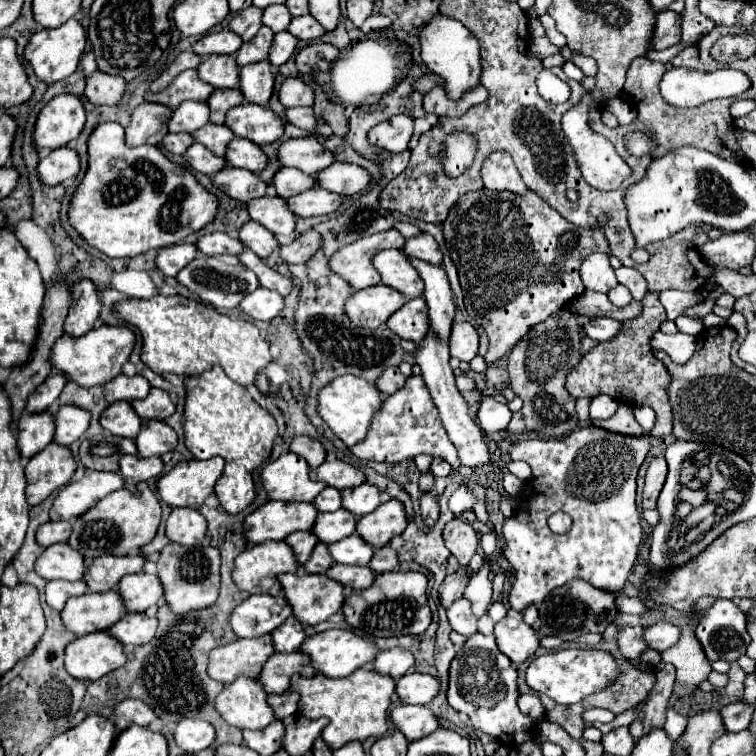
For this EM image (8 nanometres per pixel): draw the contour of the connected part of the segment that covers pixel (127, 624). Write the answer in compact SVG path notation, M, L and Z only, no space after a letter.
M126 614L122 620L118 620L108 632L118 638L124 646L142 646L152 640L156 634L158 620L146 614Z

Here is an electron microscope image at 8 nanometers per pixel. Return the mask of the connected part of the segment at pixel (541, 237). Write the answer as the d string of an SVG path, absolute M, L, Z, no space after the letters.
M476 190L460 196L444 220L444 238L458 268L466 312L488 332L490 348L484 358L488 364L510 352L528 328L556 314L566 302L578 298L584 292L584 284L580 280L580 264L584 262L584 256L590 256L592 252L604 252L606 256L612 256L608 240L600 228L578 228L566 222L554 208L550 208L530 190L524 196L490 190Z

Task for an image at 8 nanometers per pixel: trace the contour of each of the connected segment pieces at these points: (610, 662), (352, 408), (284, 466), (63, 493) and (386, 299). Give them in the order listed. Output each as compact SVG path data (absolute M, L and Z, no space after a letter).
M598 648L592 650L558 650L558 652L546 652L544 656L538 656L532 660L532 664L526 670L526 682L528 686L538 692L550 696L558 704L574 704L582 698L606 688L610 682L616 680L618 666L614 664L614 658Z
M344 374L320 390L318 414L346 446L354 446L360 440L364 440L364 436L368 434L372 416L376 414L376 408L380 408L382 402L384 402L382 392L372 382L366 382L364 378L358 378L352 374Z
M292 452L268 462L260 474L262 484L272 500L282 502L314 502L326 484L310 480L308 462Z
M88 472L82 480L70 482L58 492L50 508L50 518L74 520L88 512L88 508L96 506L104 496L120 488L124 488L124 480L118 472Z
M384 284L354 292L346 302L346 314L360 328L378 328L406 304L406 298Z

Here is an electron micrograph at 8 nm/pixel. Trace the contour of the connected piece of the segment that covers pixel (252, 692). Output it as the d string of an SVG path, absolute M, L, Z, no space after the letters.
M238 676L232 684L224 686L224 690L216 698L216 710L220 712L220 716L228 724L232 724L232 726L236 726L240 730L244 730L244 728L260 730L260 728L266 728L268 724L276 722L274 710L268 704L268 692L264 692L264 686L260 684L260 680L246 678L246 676Z

